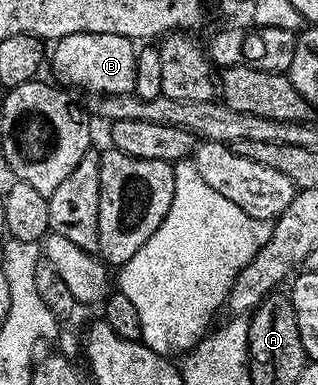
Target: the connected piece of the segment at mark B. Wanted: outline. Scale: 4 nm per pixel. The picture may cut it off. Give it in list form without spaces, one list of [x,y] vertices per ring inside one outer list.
[[[79,32],[55,41],[50,52],[50,68],[57,72],[65,85],[85,88],[88,94],[109,96],[110,94],[133,93],[135,90],[135,64],[137,45],[118,34],[94,34]]]

